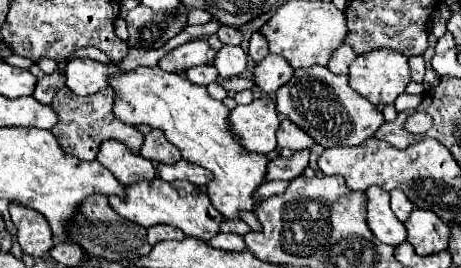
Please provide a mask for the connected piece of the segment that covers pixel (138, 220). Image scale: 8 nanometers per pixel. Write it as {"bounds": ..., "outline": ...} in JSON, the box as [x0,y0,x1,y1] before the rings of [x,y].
{"bounds":[109,178,223,242],"outline":[[[159,178],[143,180],[139,184],[125,186],[125,198],[109,196],[109,204],[117,214],[135,224],[141,224],[145,228],[151,228],[155,224],[169,224],[181,228],[187,236],[199,238],[203,242],[211,240],[219,232],[219,224],[223,222],[223,216],[219,216],[219,212],[213,208],[209,196],[201,192],[195,184],[185,180],[175,182],[163,182]]]}

